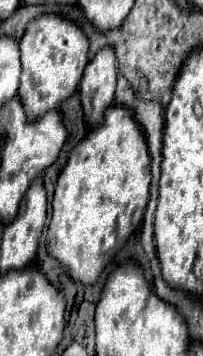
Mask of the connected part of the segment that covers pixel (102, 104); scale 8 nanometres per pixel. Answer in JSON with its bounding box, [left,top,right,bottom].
[81,47,117,125]

